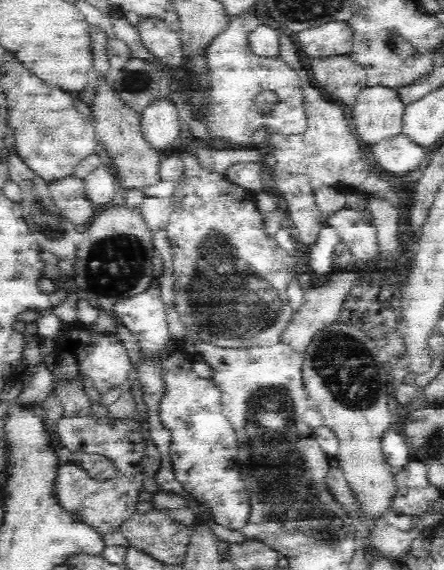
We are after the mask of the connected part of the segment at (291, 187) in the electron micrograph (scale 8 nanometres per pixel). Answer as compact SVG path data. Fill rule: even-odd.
M278 30L278 38L280 39L278 58L291 67L291 69L299 73L300 88L303 94L304 114L306 117L306 128L304 132L299 132L295 135L283 135L275 132L269 135L265 150L275 157L276 166L272 171L268 172L268 180L271 186L273 186L275 191L280 195L279 198L283 194L282 198L287 202L286 215L289 215L289 219L293 221L294 225L291 231L293 239L295 239L298 244L312 246L321 231L323 223L323 215L320 213L318 205L315 202L315 196L313 196L313 193L315 193L314 191L321 184L337 186L347 191L360 189L365 192L367 197L385 197L397 207L401 206L399 205L399 203L401 203L401 197L389 187L387 181L383 181L383 179L379 181L379 177L373 173L373 165L369 164L369 157L361 151L359 139L357 136L351 137L351 131L349 131L349 125L347 125L347 121L345 121L343 109L341 109L339 105L327 103L327 99L323 99L325 95L317 89L317 86L313 87L313 85L311 85L311 75L309 75L309 71L307 71L307 68L305 69L303 63L301 63L301 57L299 57L299 51L297 51L295 41L281 30Z

